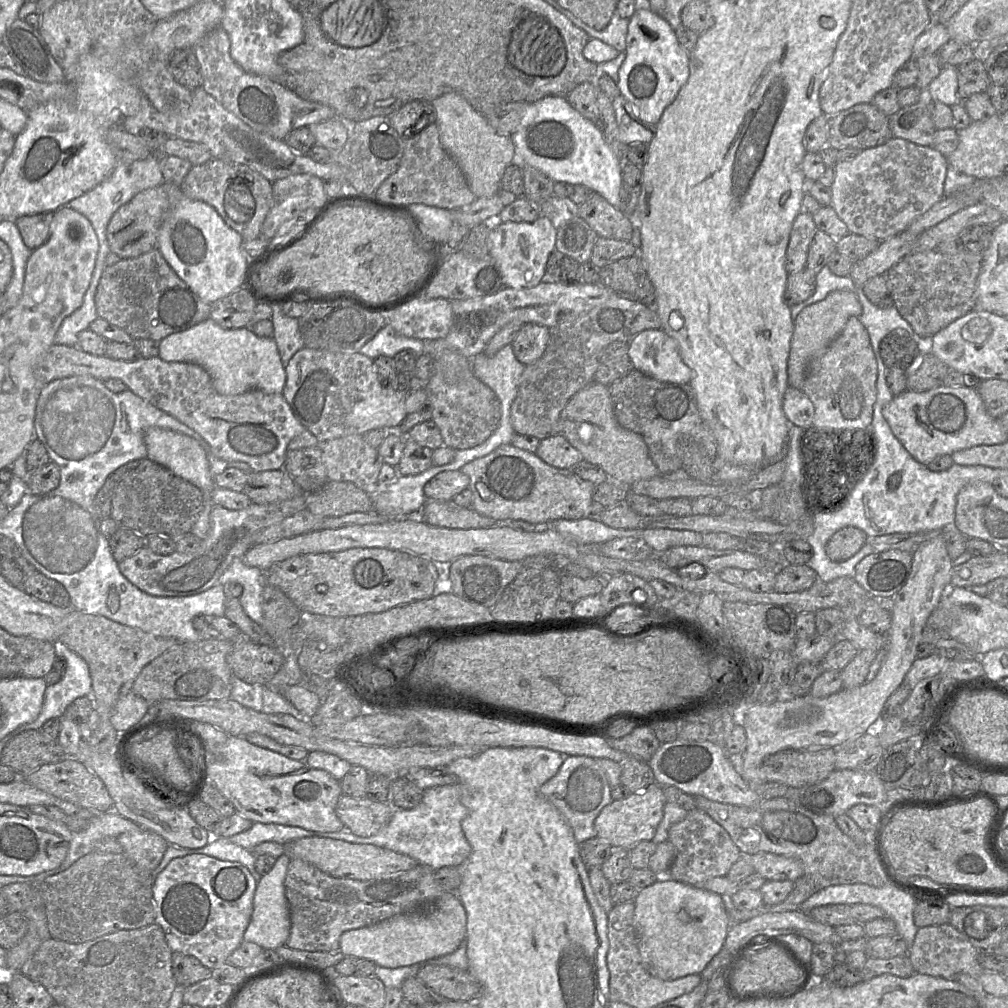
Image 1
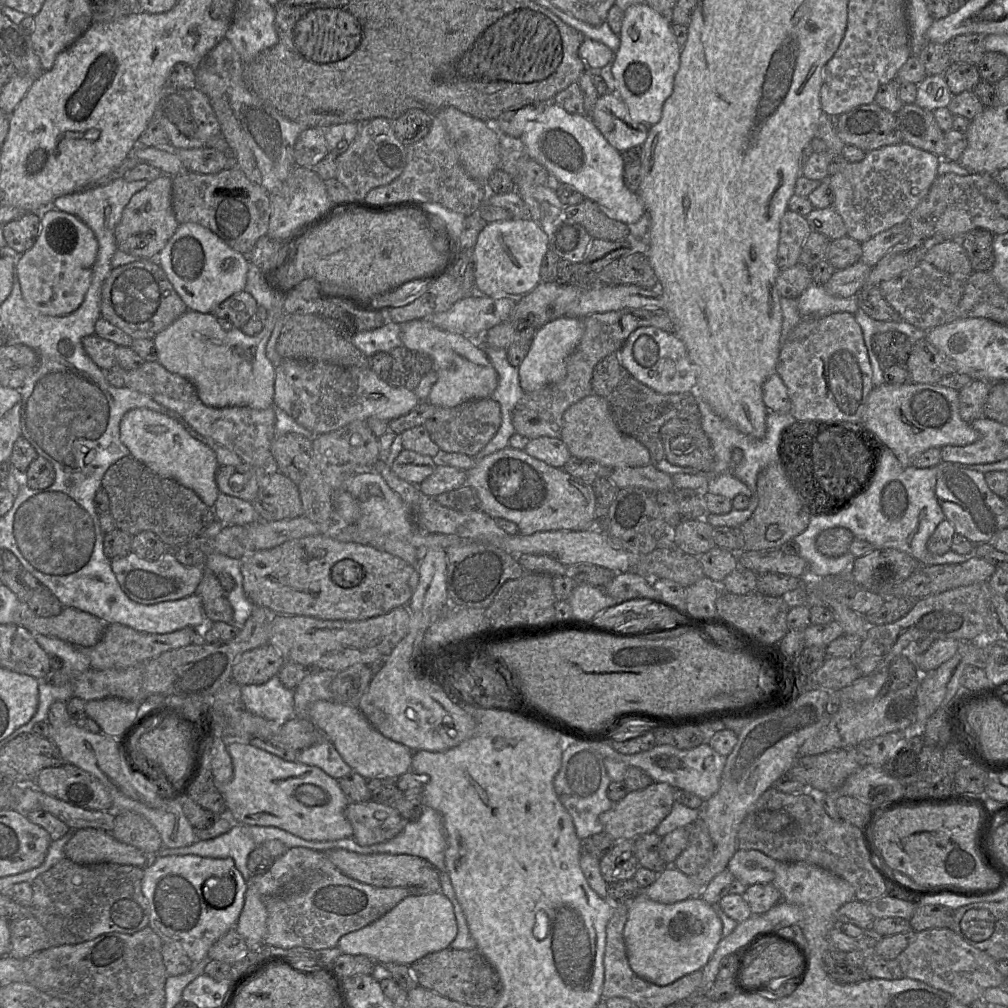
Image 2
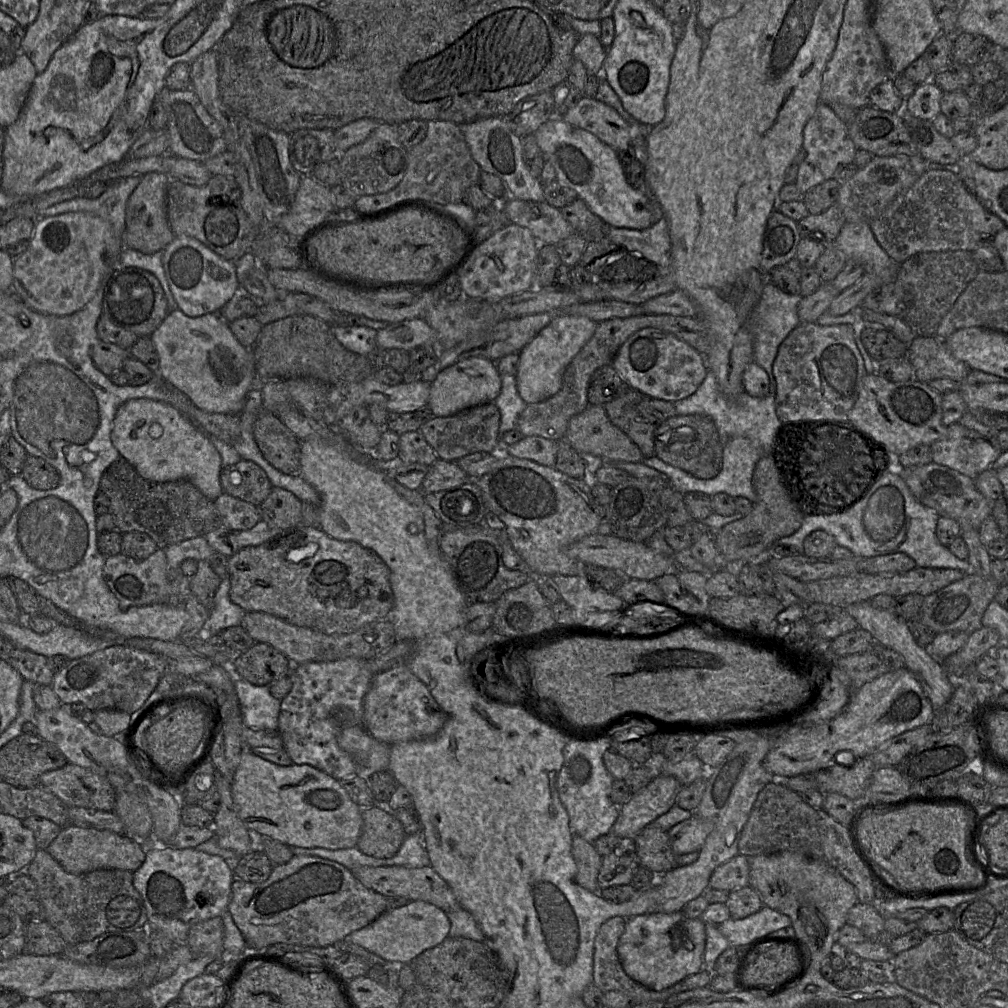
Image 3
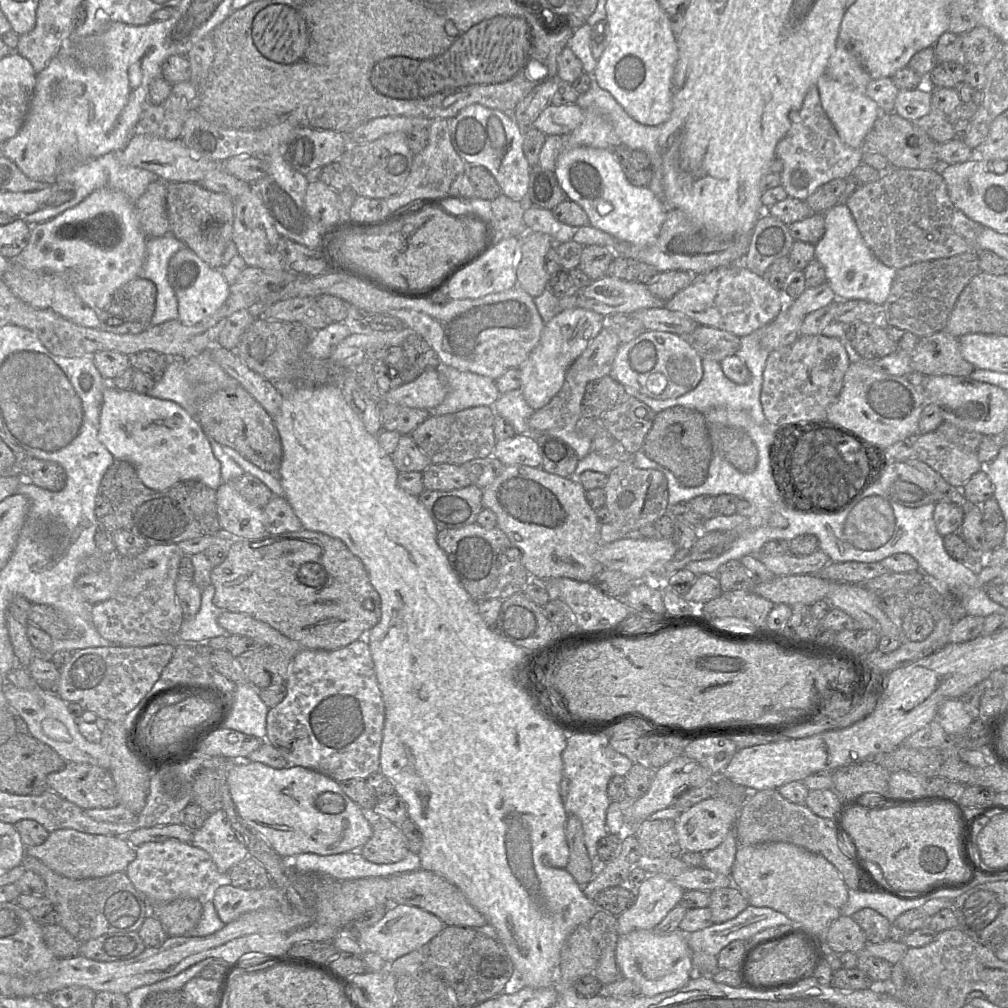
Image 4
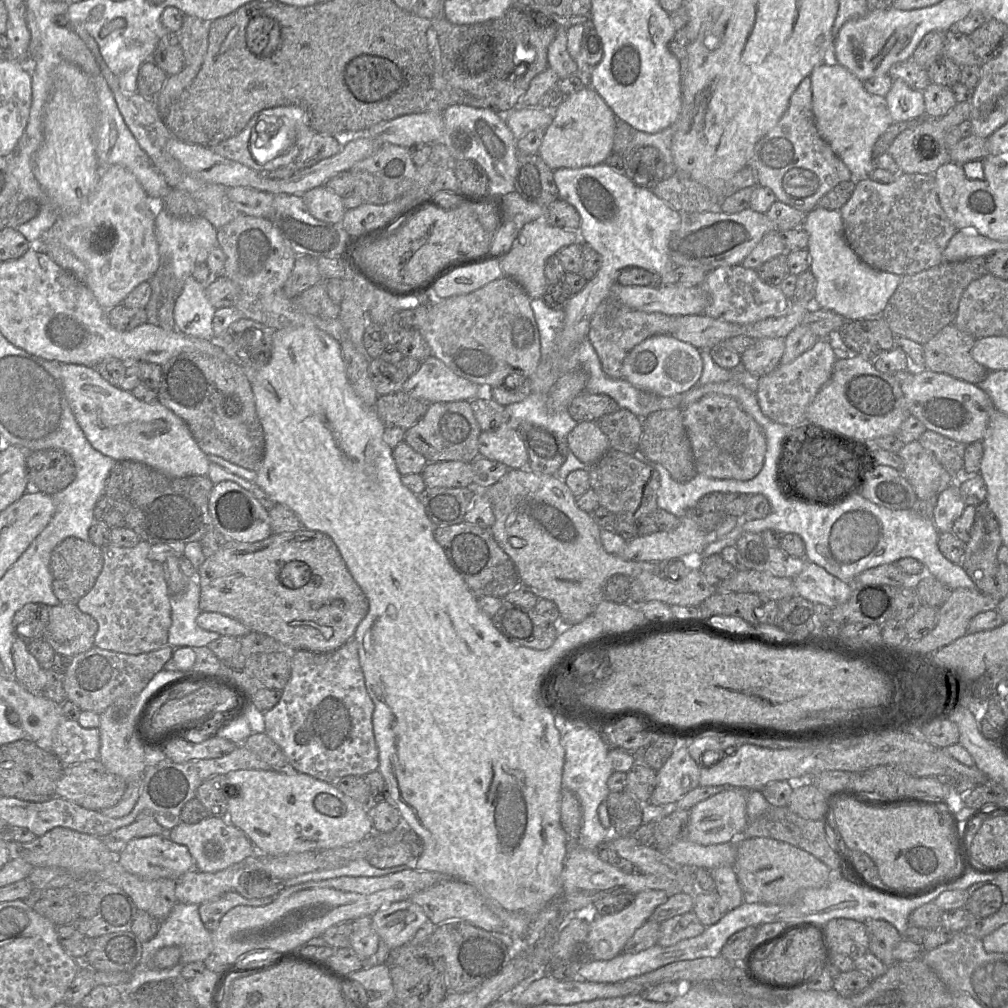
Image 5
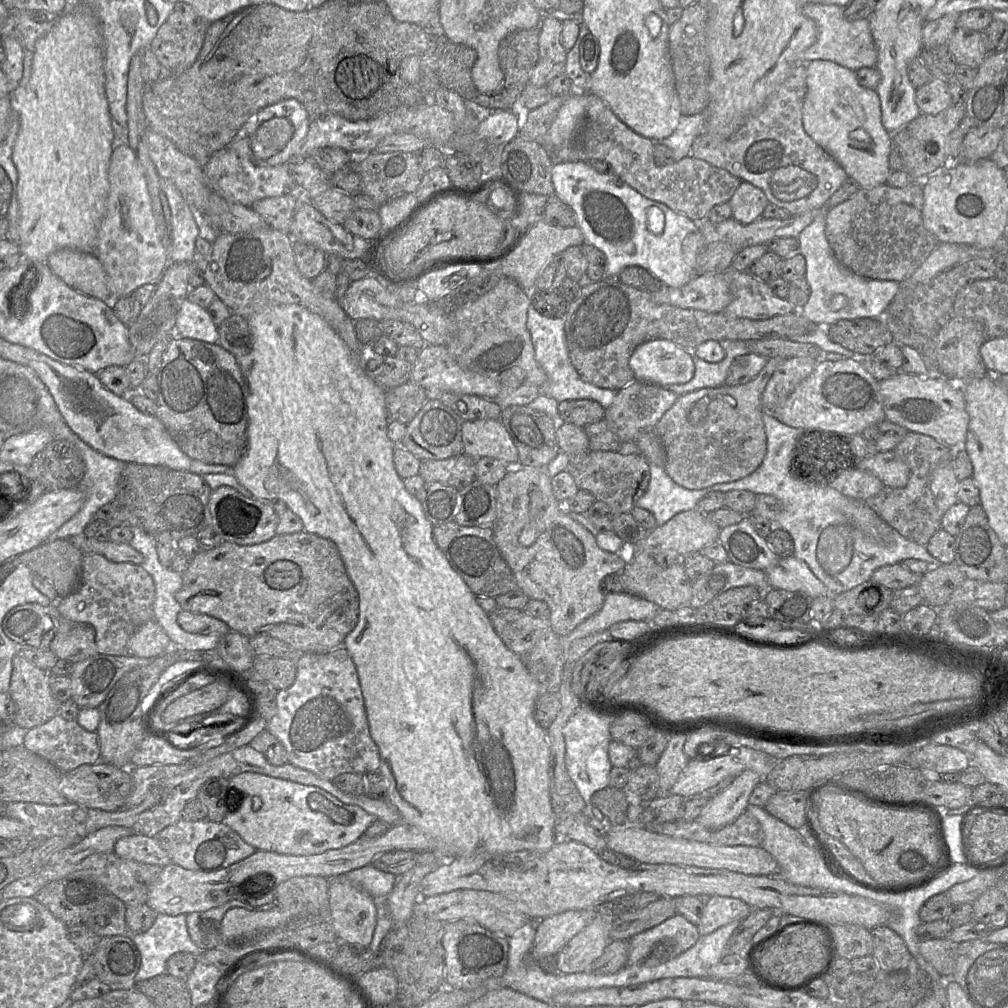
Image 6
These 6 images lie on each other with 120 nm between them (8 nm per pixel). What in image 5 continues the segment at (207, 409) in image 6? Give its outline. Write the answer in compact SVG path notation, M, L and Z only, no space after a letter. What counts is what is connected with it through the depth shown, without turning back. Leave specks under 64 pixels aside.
M182 353L162 366L157 401L181 418L188 426L199 448L243 468L257 471L265 452L265 438L257 416L253 391L244 370L231 359L220 361L201 353Z

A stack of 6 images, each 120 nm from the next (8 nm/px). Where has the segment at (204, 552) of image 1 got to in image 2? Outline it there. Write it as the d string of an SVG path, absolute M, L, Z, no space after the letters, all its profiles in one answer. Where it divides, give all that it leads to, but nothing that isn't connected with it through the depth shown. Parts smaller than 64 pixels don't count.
M171 550L155 561L142 559L133 552L111 560L111 569L123 592L132 601L144 605L178 600L194 594L204 574L204 567L182 565Z

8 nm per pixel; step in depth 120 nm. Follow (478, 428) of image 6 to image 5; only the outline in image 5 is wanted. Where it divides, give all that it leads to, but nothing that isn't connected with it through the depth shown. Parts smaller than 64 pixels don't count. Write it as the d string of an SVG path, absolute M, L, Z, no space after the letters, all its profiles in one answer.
M502 427L495 431L482 431L478 438L479 456L505 464L509 469L527 468L528 453L516 429Z

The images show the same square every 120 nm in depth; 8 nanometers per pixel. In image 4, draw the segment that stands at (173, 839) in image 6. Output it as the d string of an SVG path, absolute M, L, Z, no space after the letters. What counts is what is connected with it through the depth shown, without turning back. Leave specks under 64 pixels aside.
M222 809L208 815L203 826L194 831L191 844L205 850L222 875L249 856Z

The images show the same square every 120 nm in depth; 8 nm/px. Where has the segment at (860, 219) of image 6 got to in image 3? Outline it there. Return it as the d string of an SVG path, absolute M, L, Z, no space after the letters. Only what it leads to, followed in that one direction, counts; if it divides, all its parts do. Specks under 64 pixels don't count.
M927 170L912 187L898 195L880 216L870 221L869 226L882 249L896 263L903 263L922 252L971 252L980 242L992 240L999 231L1006 228L998 216L982 206L958 175L946 170Z

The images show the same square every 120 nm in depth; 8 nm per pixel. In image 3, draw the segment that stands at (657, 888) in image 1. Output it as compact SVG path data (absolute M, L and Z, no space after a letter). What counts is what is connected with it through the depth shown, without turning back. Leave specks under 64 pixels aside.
M682 911L650 913L631 917L621 934L617 955L624 972L654 991L662 991L704 968L706 925L700 918L688 918Z

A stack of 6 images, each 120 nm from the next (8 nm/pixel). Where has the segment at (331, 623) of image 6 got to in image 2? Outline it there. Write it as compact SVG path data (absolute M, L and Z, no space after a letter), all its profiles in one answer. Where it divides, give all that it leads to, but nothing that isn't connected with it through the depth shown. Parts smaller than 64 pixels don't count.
M319 534L306 536L284 542L272 549L258 550L247 553L240 559L240 570L243 576L243 591L248 600L254 606L261 606L274 611L277 615L307 616L322 620L360 621L372 617L387 614L398 607L407 605L414 593L409 581L413 572L418 572L416 566L410 565L399 557L385 551L380 551L370 545L362 545L353 542L341 542L333 538L332 534Z

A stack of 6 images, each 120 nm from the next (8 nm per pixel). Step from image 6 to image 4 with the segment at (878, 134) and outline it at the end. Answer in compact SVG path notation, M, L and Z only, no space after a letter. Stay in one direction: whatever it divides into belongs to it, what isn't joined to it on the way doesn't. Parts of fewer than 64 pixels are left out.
M827 74L818 79L816 87L820 95L821 105L841 140L852 148L862 148L866 135L880 115L881 109L877 103L869 98L865 92L844 85L830 78Z

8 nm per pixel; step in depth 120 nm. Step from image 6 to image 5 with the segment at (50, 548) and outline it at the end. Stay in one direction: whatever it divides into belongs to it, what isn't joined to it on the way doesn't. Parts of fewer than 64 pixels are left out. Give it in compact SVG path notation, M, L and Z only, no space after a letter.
M69 537L51 552L49 570L53 580L63 582L74 598L81 598L94 586L103 563L101 547Z

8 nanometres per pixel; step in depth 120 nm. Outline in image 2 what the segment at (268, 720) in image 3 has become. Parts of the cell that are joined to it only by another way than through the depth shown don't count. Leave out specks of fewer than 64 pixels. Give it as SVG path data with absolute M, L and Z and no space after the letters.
M278 675L261 685L241 685L244 709L282 725L294 718L293 690L285 688Z

